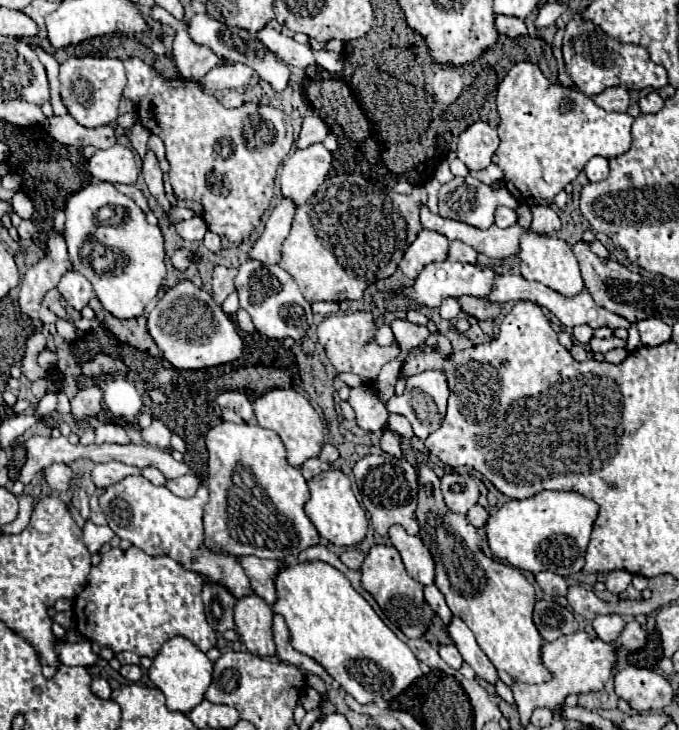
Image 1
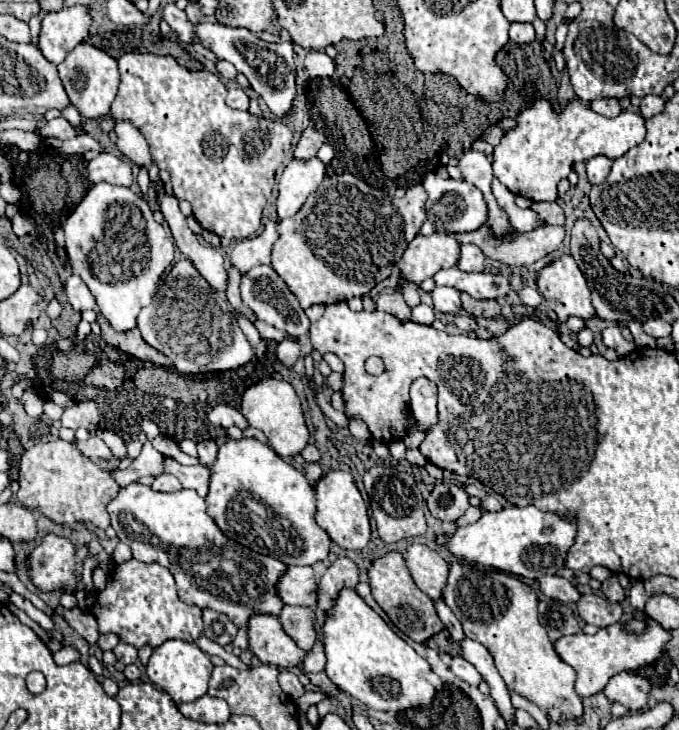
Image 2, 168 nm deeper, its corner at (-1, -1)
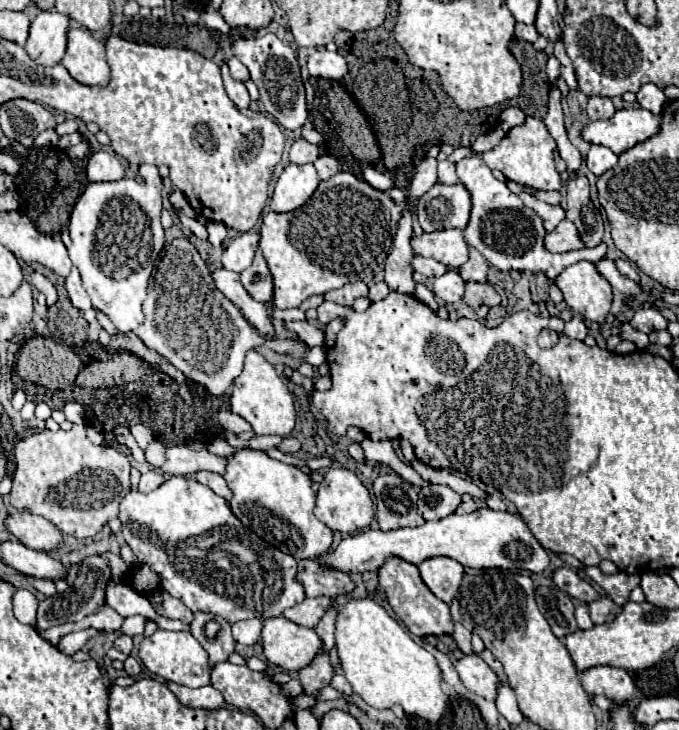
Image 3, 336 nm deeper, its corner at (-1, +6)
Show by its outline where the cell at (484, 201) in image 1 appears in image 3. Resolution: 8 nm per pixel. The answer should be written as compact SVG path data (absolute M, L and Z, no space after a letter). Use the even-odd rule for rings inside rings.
M434 184L418 202L418 222L424 232L468 226L472 198L464 184Z

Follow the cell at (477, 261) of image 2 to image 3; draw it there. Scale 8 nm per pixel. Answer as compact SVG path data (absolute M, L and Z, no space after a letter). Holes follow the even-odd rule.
M468 246L470 250L470 258L466 264L460 266L460 276L466 280L466 282L486 282L486 268L488 268L488 262L484 260L484 256Z

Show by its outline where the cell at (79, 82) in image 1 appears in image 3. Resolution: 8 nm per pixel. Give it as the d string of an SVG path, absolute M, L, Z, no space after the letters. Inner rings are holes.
M70 28L68 50L62 58L70 76L84 86L106 86L110 82L110 66L106 62L106 46L88 30Z

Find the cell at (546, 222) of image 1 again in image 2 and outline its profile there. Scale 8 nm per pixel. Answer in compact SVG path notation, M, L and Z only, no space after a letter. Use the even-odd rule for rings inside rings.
M546 225L534 229L532 233L516 233L504 239L494 239L488 233L488 227L480 227L472 233L456 233L458 243L478 245L486 257L508 263L508 265L532 265L538 259L544 259L548 253L556 251L564 241L564 227Z

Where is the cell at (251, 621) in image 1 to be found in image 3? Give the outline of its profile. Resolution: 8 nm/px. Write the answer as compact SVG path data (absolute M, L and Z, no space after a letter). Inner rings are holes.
M284 616L262 620L260 644L270 664L282 670L302 670L320 650L320 638L314 630L288 622Z

